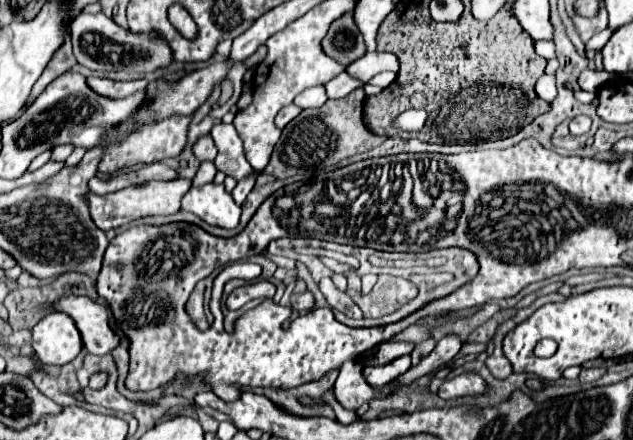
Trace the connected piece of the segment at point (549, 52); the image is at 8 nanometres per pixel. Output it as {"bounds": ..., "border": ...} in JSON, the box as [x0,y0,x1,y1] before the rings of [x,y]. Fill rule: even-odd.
{"bounds":[535,40,555,58],"border":[[[535,40],[535,50],[543,58],[555,58],[555,46],[551,40]]]}

